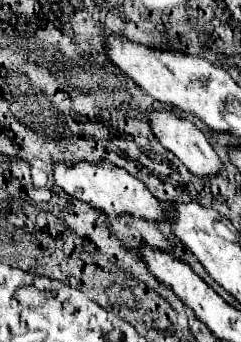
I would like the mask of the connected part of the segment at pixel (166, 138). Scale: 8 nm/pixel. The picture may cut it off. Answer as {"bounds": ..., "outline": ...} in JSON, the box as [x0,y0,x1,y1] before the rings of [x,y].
{"bounds":[147,110,221,176],"outline":[[[163,110],[147,112],[147,120],[155,138],[167,150],[171,150],[193,174],[209,176],[221,170],[221,162],[215,150],[193,122]]]}

